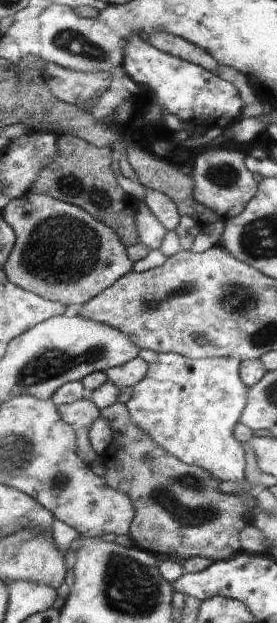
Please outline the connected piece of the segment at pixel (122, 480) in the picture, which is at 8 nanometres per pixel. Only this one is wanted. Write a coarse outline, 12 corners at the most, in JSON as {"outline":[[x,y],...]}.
{"outline":[[101,409],[111,489],[131,497],[129,536],[151,554],[212,563],[253,525],[240,494]]}

